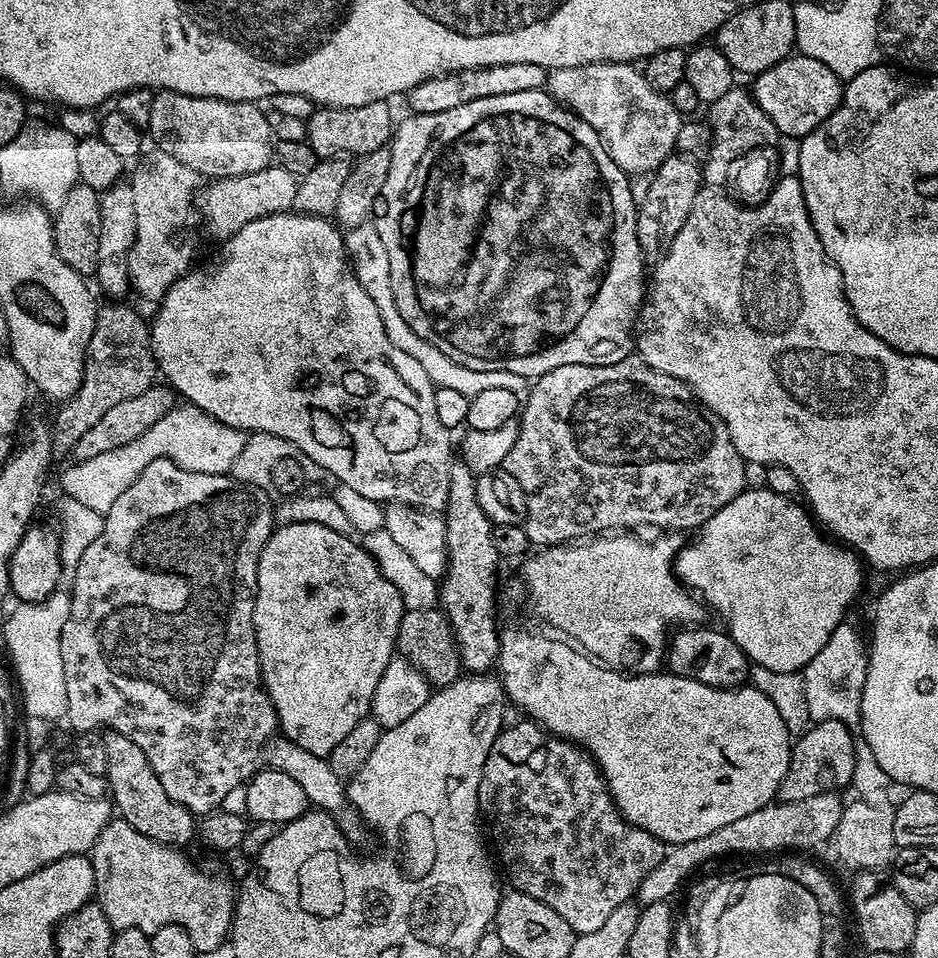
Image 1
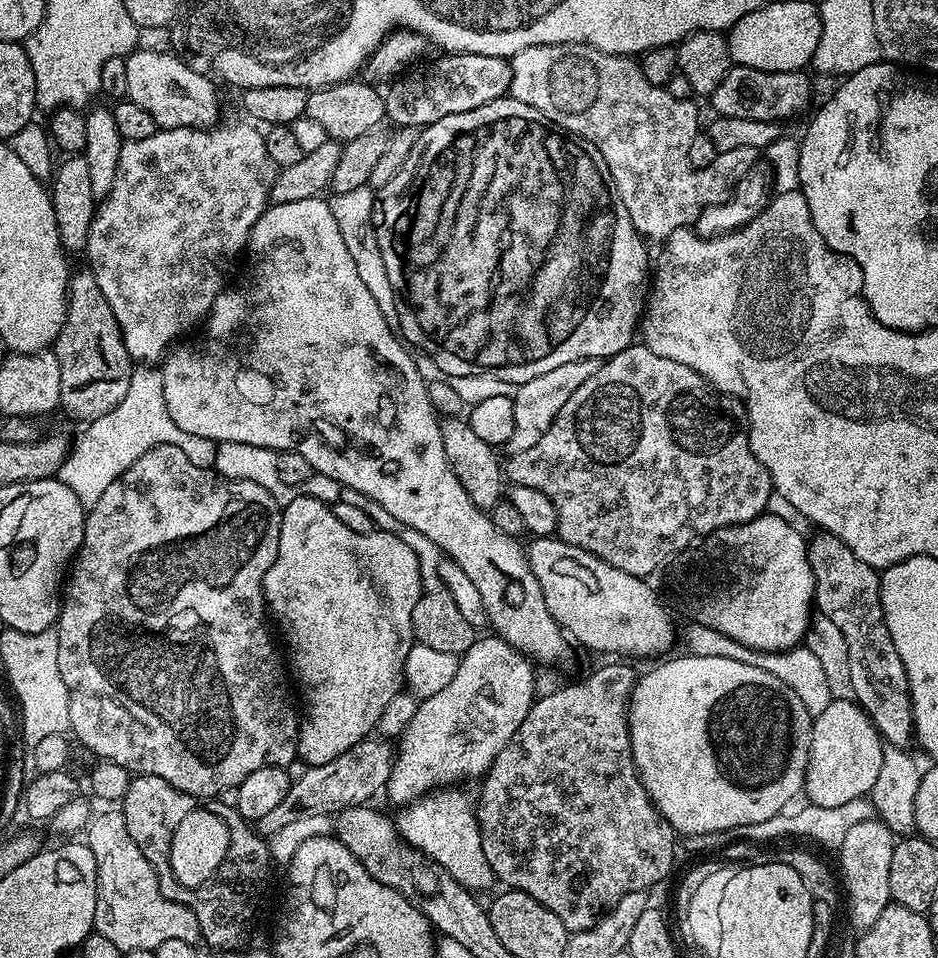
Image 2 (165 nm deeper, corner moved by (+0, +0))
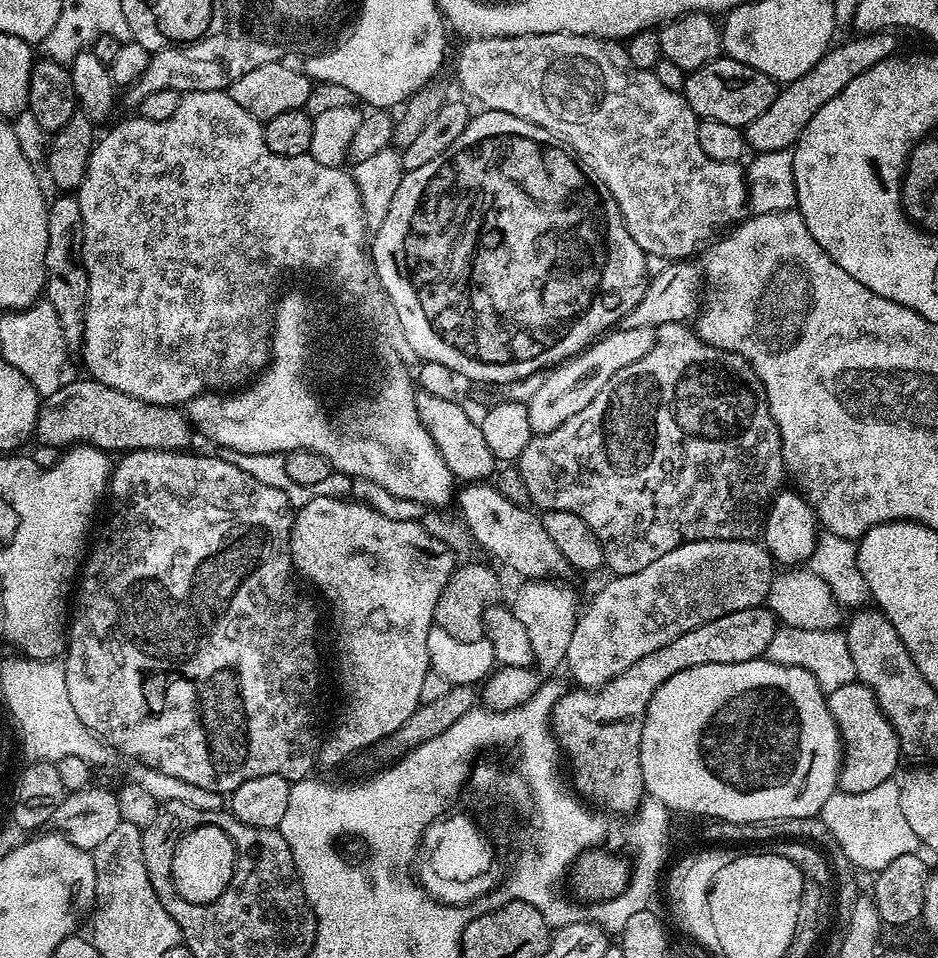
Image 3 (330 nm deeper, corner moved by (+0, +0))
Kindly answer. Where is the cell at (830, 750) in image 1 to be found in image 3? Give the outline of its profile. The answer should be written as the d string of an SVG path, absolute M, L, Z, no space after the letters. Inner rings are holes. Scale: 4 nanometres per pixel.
M853 682L838 686L838 690L827 693L827 697L828 709L840 732L842 745L839 791L861 794L891 781L897 775L896 767L902 761L902 753L894 726L879 708L872 690L865 684Z

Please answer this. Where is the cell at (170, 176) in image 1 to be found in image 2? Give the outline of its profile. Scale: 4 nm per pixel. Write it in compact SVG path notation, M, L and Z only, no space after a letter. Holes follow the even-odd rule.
M247 122L248 124L224 123L217 123L211 128L162 128L150 134L150 138L125 140L120 148L118 174L114 186L108 191L107 196L99 201L96 215L90 226L86 247L87 267L98 282L98 290L106 294L106 302L110 302L110 310L114 310L114 316L118 318L118 326L122 330L126 350L132 355L133 361L141 365L152 366L163 361L169 349L183 337L180 336L183 332L190 331L195 324L203 325L207 321L216 296L225 291L224 279L227 278L232 263L239 256L241 259L242 253L248 247L248 239L258 218L264 213L264 209L269 207L278 169L274 162L270 162L270 154L266 154L264 132L252 122Z

